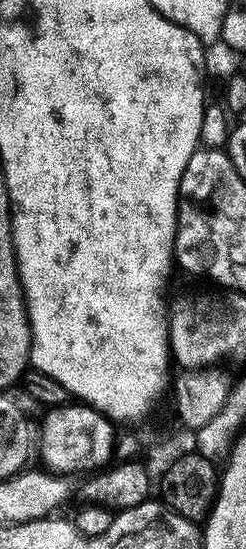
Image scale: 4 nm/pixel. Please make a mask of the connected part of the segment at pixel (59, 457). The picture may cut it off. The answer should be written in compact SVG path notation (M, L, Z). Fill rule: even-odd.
M86 404L74 405L48 409L41 418L43 434L38 443L38 457L43 458L42 465L48 471L64 476L76 476L86 470L95 472L106 467L112 461L115 449L116 435L111 434L112 419Z

